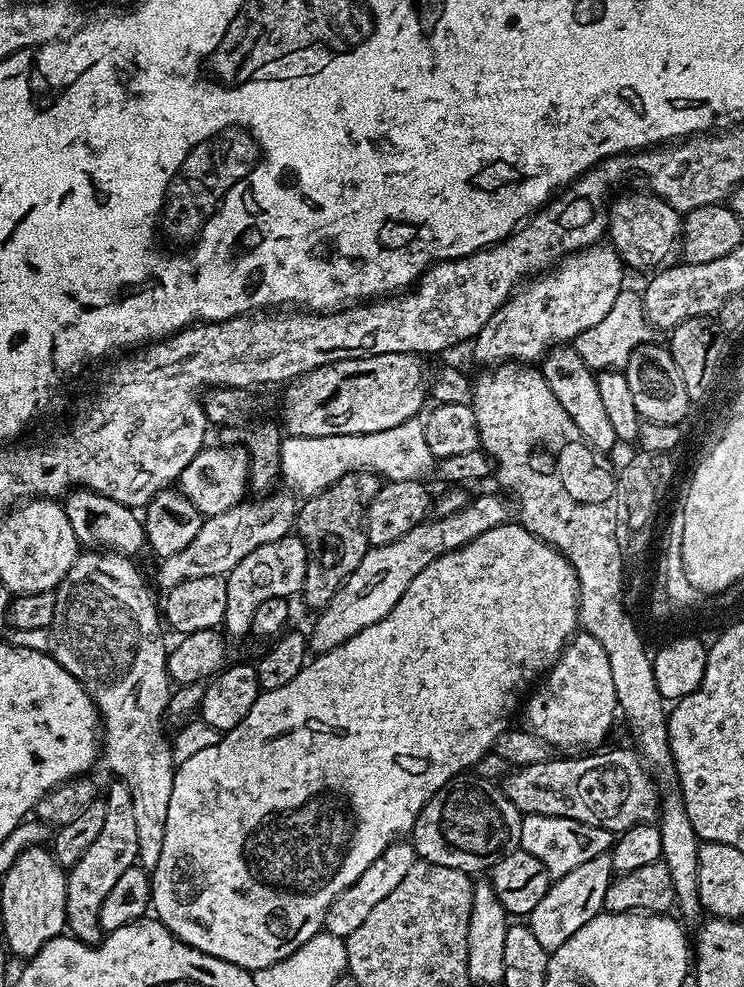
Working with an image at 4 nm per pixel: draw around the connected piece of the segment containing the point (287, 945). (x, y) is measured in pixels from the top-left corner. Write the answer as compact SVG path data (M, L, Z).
M519 522L499 524L494 526L494 530L486 530L484 534L478 534L478 538L474 538L466 546L462 546L453 552L447 552L442 558L430 562L430 566L426 566L426 570L422 570L422 574L418 574L418 578L414 578L414 582L410 582L406 594L402 594L402 598L398 598L398 606L394 606L394 610L390 610L390 614L386 614L386 618L374 622L374 626L366 626L366 630L354 634L354 638L342 642L342 646L332 648L328 652L313 655L305 663L304 668L298 670L297 676L291 682L286 682L286 686L281 686L280 689L270 690L269 692L261 691L260 696L254 702L254 706L250 706L250 714L246 714L246 718L242 718L242 722L238 722L238 726L234 726L228 732L223 733L221 740L214 746L198 750L198 754L191 755L190 758L176 765L174 790L170 790L170 810L166 814L166 835L162 842L162 854L158 858L158 866L151 869L150 872L152 878L152 902L150 908L154 913L155 919L165 924L174 936L177 936L177 938L182 942L186 942L192 948L197 948L214 958L222 958L234 966L249 970L274 966L274 962L282 962L282 958L294 954L294 950L298 950L298 946L310 942L310 938L314 938L317 932L323 929L326 910L330 910L330 902L334 902L334 898L338 898L338 894L342 894L342 890L346 890L354 882L358 882L358 878L366 870L366 866L376 863L384 855L384 851L387 848L391 848L394 841L400 838L403 832L404 835L411 833L413 826L416 825L418 814L422 814L426 802L430 802L432 795L449 784L451 780L455 780L461 774L464 774L462 772L466 771L467 768L468 771L475 769L478 760L495 749L496 739L508 731L513 723L512 715L515 712L517 715L526 693L537 683L541 674L548 673L556 665L556 659L564 652L564 645L572 639L577 631L580 618L579 593L580 583L570 566L570 562L556 548L551 548L545 540L540 540L534 534L527 532L523 524Z

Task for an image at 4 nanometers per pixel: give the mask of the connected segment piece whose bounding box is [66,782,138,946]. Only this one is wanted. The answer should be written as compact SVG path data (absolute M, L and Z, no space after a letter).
M112 782L108 788L108 796L104 800L106 806L106 822L102 826L102 834L90 842L90 846L78 858L75 866L67 869L68 885L66 886L66 928L71 935L83 944L97 945L102 939L100 927L100 911L102 902L106 902L106 894L110 894L114 882L126 874L137 863L138 833L134 823L134 802L130 798L130 790L122 782Z

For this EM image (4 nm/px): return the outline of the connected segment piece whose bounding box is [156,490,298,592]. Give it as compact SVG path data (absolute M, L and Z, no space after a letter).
M273 490L252 500L245 498L240 503L230 506L230 510L222 510L222 514L214 514L205 519L198 530L194 542L186 546L186 550L178 550L178 554L170 554L159 561L156 582L161 591L167 592L174 586L190 578L224 576L234 566L246 558L258 546L281 540L293 531L298 511L297 497L291 491Z

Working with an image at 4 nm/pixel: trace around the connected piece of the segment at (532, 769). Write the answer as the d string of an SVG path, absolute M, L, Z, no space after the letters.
M631 747L628 748L612 748L609 752L596 752L593 756L572 754L569 760L549 758L530 766L513 767L502 780L504 793L522 814L574 818L574 822L586 822L613 834L625 832L639 824L653 823L660 814L660 790L644 761Z

